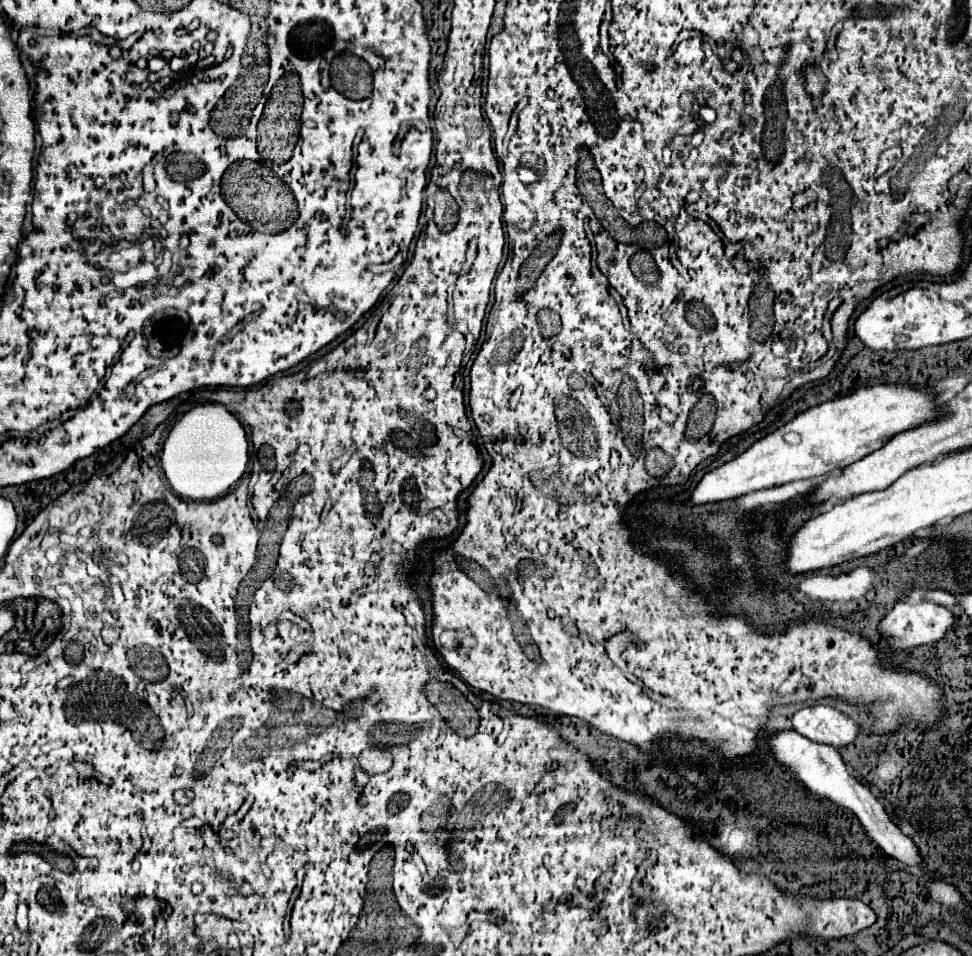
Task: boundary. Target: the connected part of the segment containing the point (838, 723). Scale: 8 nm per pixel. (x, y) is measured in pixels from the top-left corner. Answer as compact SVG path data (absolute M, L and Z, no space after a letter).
M814 704L800 708L792 718L794 730L808 740L830 744L830 746L846 746L856 740L858 726L852 718L840 714L836 708Z

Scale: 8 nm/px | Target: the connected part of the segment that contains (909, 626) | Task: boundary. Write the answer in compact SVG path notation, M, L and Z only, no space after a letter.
M904 600L898 602L894 606L894 610L888 612L884 616L884 620L880 622L880 630L882 630L882 634L886 636L886 640L892 648L896 648L896 646L920 646L920 644L938 642L954 626L956 626L956 616L948 608L932 604L932 602L910 604L910 602L904 602Z

